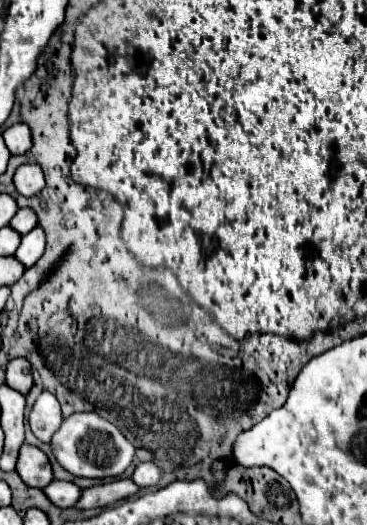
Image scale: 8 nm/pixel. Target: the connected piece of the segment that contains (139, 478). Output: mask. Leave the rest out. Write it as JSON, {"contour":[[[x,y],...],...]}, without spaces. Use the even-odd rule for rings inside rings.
{"contour":[[[152,460],[138,464],[136,470],[134,470],[134,474],[132,474],[132,480],[134,480],[140,488],[156,486],[160,478],[162,478],[162,468],[156,466]]]}

